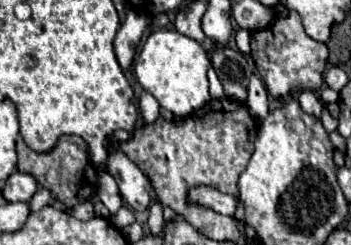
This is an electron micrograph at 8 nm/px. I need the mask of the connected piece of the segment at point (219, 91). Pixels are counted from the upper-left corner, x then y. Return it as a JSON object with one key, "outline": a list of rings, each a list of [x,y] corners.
{"outline":[[[210,67],[210,71],[208,71],[208,79],[210,79],[210,95],[212,95],[212,97],[218,97],[218,99],[226,99],[226,97],[224,97],[222,83],[218,81],[218,77],[216,77],[216,73],[212,71],[212,67]]]}

